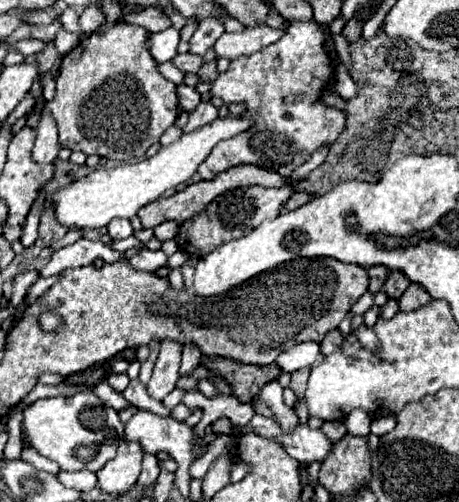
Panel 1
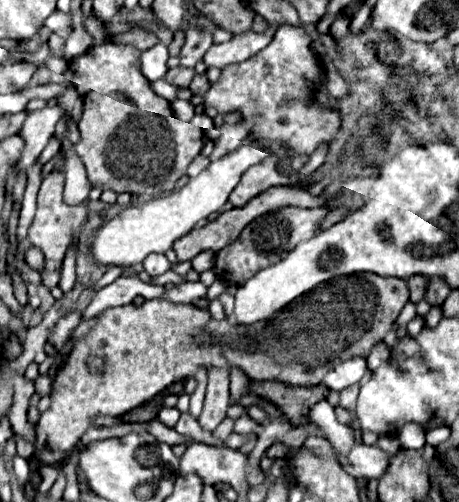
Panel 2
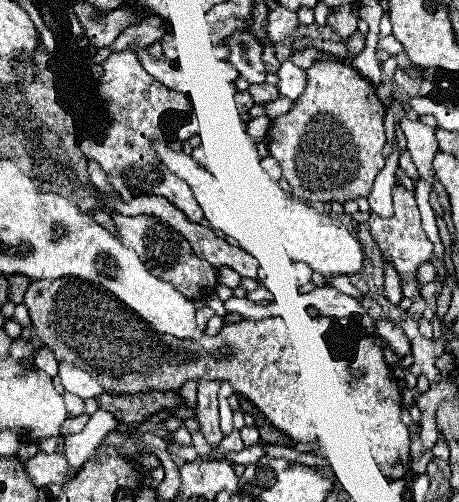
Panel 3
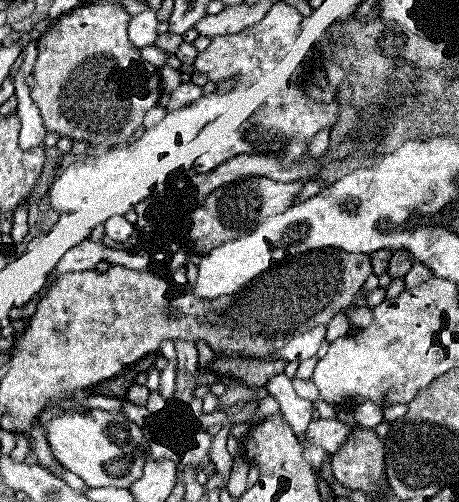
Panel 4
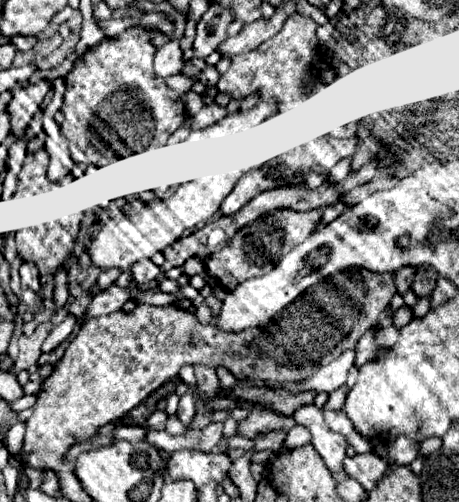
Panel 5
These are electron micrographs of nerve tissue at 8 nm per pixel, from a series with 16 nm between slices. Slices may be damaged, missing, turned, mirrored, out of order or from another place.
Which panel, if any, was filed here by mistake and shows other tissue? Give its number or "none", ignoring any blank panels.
none

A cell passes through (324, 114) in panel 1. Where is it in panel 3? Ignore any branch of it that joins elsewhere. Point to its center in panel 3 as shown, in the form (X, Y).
(136, 105)

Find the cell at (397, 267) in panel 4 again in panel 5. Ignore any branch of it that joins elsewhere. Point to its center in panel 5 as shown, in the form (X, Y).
(427, 276)

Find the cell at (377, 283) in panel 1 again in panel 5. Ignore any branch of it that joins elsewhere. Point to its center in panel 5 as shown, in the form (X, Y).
(405, 278)

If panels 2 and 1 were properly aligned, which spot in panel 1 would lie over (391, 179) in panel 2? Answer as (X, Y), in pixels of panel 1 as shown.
(390, 185)

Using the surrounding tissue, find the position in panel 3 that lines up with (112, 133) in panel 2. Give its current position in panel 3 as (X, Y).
(354, 142)

